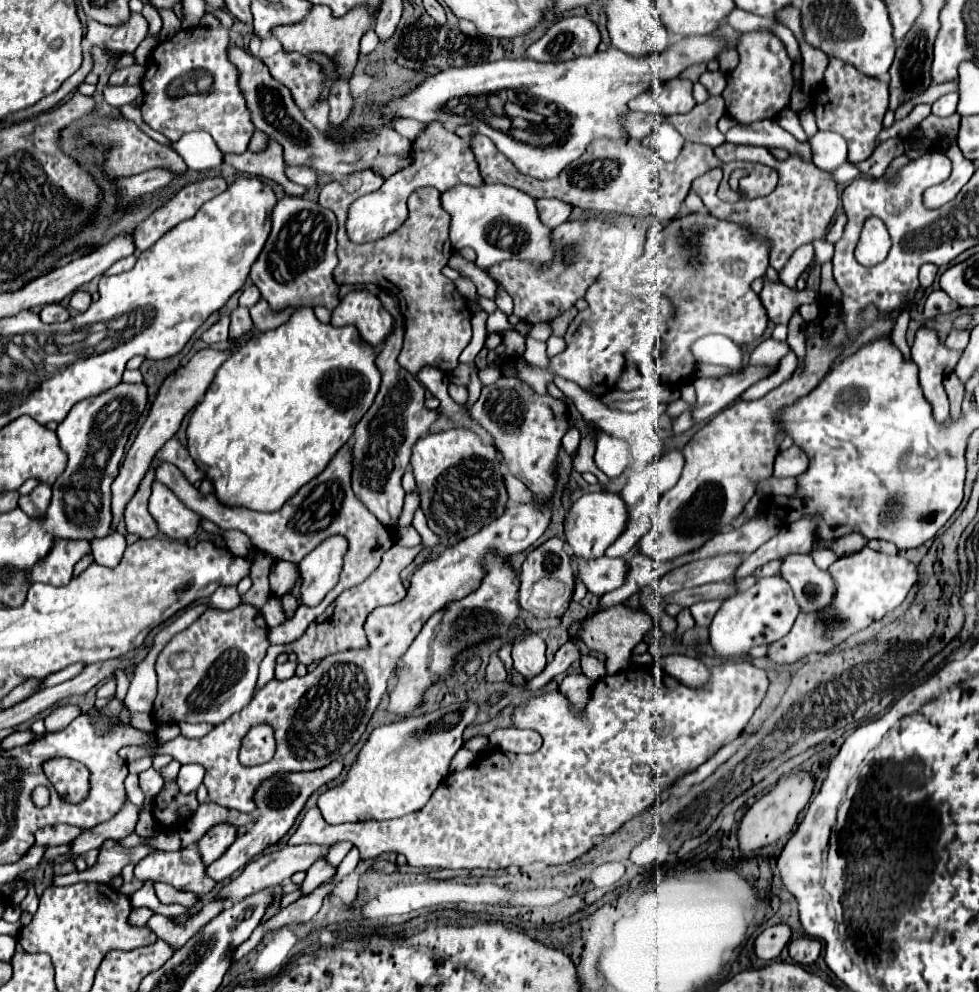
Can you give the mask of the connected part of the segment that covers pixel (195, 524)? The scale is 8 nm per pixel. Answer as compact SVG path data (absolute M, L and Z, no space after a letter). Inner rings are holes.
M154 481L150 495L150 513L160 531L170 539L188 539L202 523L202 515L188 509L168 487Z

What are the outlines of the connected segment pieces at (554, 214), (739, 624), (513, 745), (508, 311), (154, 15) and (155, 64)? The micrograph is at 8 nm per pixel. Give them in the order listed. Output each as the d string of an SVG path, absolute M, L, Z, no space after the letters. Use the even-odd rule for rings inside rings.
M538 199L536 207L538 207L540 221L550 229L568 221L568 215L570 215L570 209L572 209L568 203L558 201L558 199Z
M778 575L762 577L752 585L752 589L740 591L722 603L720 611L710 623L710 643L720 655L748 653L748 649L754 645L770 645L772 641L784 637L792 629L798 613L800 607L788 583Z
M496 729L490 735L490 745L514 753L534 753L542 745L542 737L536 731L528 729Z
M499 283L494 302L496 303L497 307L501 309L507 316L512 315L514 307L513 300Z
M146 4L146 10L142 10L142 15L146 18L149 23L149 31L150 35L158 37L160 30L162 28L162 19L158 14L157 10L153 8L151 5Z
M202 25L182 29L162 41L146 63L142 121L154 131L164 133L170 141L178 141L187 132L205 131L212 135L222 153L244 153L256 127L240 91L236 65L228 59L228 45L226 27L206 29ZM204 79L214 81L208 91L204 89Z

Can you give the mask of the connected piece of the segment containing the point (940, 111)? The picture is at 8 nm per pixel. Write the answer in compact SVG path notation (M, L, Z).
M946 93L932 103L932 113L938 117L950 117L956 111L956 103L958 103L958 95Z

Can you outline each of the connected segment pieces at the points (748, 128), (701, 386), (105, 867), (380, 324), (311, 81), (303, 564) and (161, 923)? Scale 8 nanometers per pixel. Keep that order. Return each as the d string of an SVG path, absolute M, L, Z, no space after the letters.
M760 121L754 125L740 125L738 129L740 129L740 135L734 135L734 127L726 133L728 143L758 145L758 147L766 147L766 149L780 147L792 155L804 155L804 159L812 159L808 143L800 143L798 139L794 139L788 131L784 131L780 125L776 125L776 121Z
M746 367L738 375L728 375L720 379L694 379L696 387L696 407L692 409L692 421L698 425L702 421L708 421L714 413L726 409L734 401L740 399L740 395L758 379L764 379L770 375L766 367Z
M106 841L99 848L100 859L94 867L87 868L83 872L72 872L66 875L55 875L52 883L56 886L67 886L82 881L98 881L98 883L110 883L114 875L120 875L122 867L128 863L138 863L146 855L152 853L152 847L132 847L126 849L118 841Z
M366 289L350 291L332 311L330 323L335 327L356 325L362 339L372 347L378 347L394 327L392 315L382 307L380 299Z
M280 51L274 57L262 61L268 65L272 77L290 89L300 109L306 109L320 101L320 89L324 81L320 65L316 65L300 53L286 51Z
M328 537L298 563L302 579L300 601L304 605L316 605L316 601L322 601L324 595L338 583L346 549L348 543L344 537Z
M210 901L210 903L202 905L202 909L198 913L194 913L192 917L188 917L184 923L178 923L172 917L154 915L148 921L148 927L160 939L164 939L166 943L170 943L174 949L180 949L204 923L208 923L208 919L216 917L224 907L226 907L226 903L222 903L222 901Z

